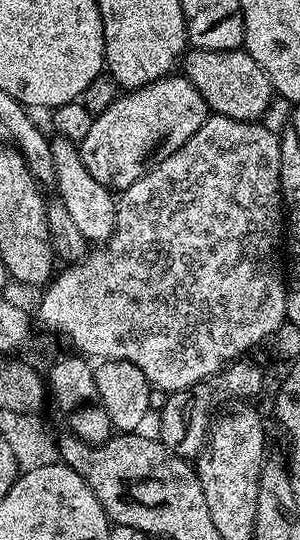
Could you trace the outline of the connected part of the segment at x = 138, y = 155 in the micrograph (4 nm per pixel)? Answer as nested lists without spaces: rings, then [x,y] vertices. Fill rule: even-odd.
[[[172,73],[144,87],[120,93],[109,109],[94,116],[89,133],[85,133],[77,145],[79,156],[96,181],[122,193],[156,163],[181,149],[181,145],[185,145],[185,141],[205,125],[208,117],[205,97],[201,97],[201,93],[197,93],[195,86],[182,74]]]

